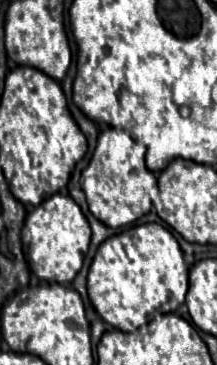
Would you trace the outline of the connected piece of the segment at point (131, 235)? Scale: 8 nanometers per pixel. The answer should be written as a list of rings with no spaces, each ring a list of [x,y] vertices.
[[[160,224],[132,226],[100,244],[88,272],[88,296],[104,322],[134,332],[152,316],[176,312],[188,290],[188,266],[176,238]]]

